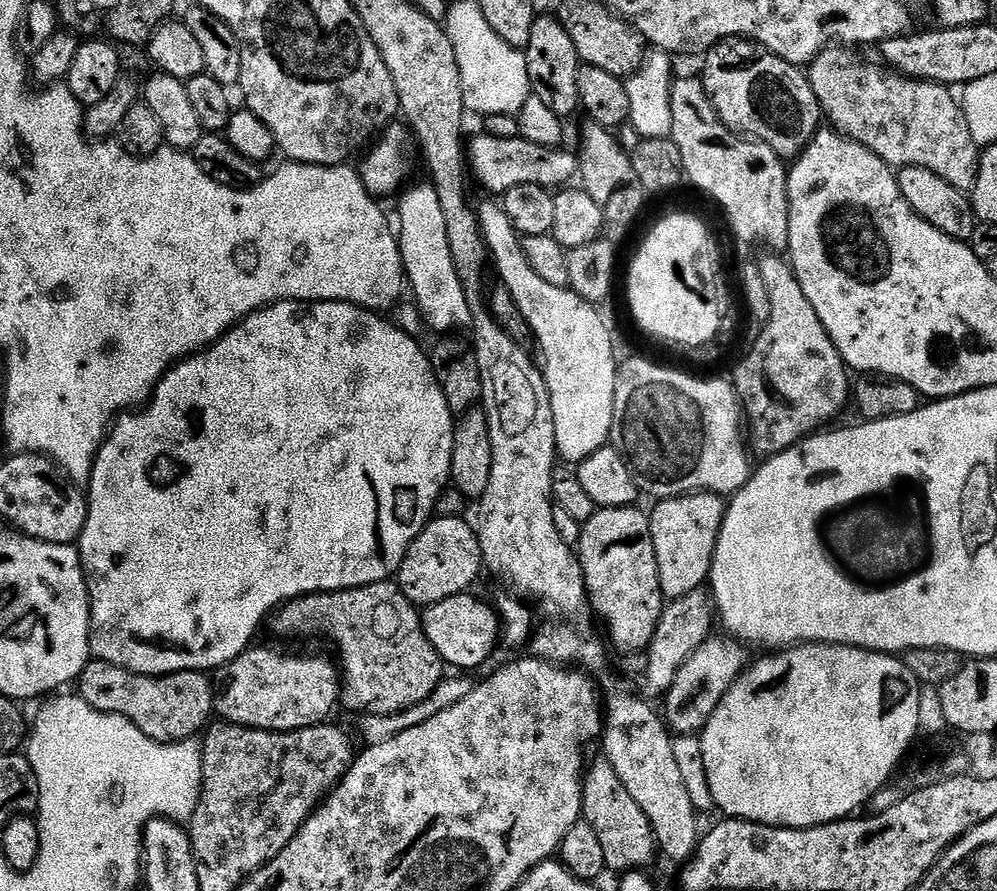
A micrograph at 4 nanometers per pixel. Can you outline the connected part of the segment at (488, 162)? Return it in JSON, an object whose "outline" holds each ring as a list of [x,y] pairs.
{"outline":[[[479,134],[466,148],[466,160],[470,172],[476,175],[476,180],[488,192],[502,194],[514,186],[533,184],[549,190],[563,189],[571,185],[578,176],[578,160],[575,155],[560,152],[556,148],[543,148],[534,142],[517,138],[494,138],[487,134]]]}

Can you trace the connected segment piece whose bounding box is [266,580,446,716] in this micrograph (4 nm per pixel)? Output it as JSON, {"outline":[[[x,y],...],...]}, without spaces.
{"outline":[[[383,580],[377,584],[337,592],[315,592],[287,600],[269,615],[266,628],[284,640],[329,640],[336,644],[335,655],[338,657],[342,677],[340,700],[343,707],[345,704],[350,711],[360,712],[364,716],[398,714],[410,710],[412,706],[418,706],[418,702],[430,698],[446,675],[444,660],[426,638],[424,622],[417,605],[409,602],[396,582]]]}

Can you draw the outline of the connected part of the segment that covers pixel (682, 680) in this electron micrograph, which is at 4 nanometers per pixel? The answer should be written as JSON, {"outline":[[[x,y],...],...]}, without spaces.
{"outline":[[[724,634],[713,635],[686,662],[682,662],[682,670],[678,670],[678,678],[670,686],[670,690],[663,697],[662,719],[676,736],[694,736],[703,733],[710,722],[714,710],[722,702],[722,698],[734,686],[740,677],[750,657],[747,656],[745,645],[735,638]]]}

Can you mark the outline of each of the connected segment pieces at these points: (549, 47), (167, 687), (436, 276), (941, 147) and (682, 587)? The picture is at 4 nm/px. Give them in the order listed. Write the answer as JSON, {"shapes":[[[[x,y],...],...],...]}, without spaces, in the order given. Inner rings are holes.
{"shapes":[[[[537,15],[534,30],[530,30],[530,42],[523,53],[532,83],[532,95],[542,98],[542,103],[562,118],[569,118],[568,116],[578,112],[580,99],[576,79],[581,65],[580,56],[574,50],[574,42],[570,42],[570,36],[555,15]]],[[[93,659],[80,673],[79,684],[78,695],[90,707],[99,712],[107,712],[109,716],[126,718],[134,726],[138,726],[142,734],[146,734],[151,740],[157,740],[159,744],[180,744],[183,740],[199,737],[209,727],[214,716],[213,683],[202,672],[171,672],[169,676],[143,676],[107,664],[105,660]]],[[[431,183],[416,184],[400,200],[400,228],[398,224],[398,243],[400,245],[400,262],[404,265],[407,287],[412,288],[412,296],[416,299],[416,308],[420,316],[436,332],[452,334],[455,328],[467,329],[472,323],[472,312],[468,309],[468,299],[464,293],[464,284],[454,266],[454,258],[450,254],[450,238],[446,234],[446,222],[442,218],[442,206],[438,202],[438,194]]],[[[829,46],[807,69],[806,75],[820,103],[823,119],[827,123],[829,120],[832,123],[829,125],[847,140],[858,142],[866,146],[866,150],[878,154],[878,158],[882,158],[882,162],[886,162],[891,169],[925,168],[960,192],[971,193],[978,178],[981,149],[970,134],[970,126],[966,126],[961,101],[952,97],[953,89],[929,80],[902,76],[880,62],[867,64],[864,60],[856,60],[852,52],[855,51],[844,46]]],[[[693,492],[686,496],[669,496],[661,499],[656,509],[650,512],[652,538],[657,556],[657,572],[660,575],[660,588],[668,598],[685,596],[696,588],[704,588],[716,543],[720,537],[720,527],[724,521],[726,504],[714,492]]]]}

